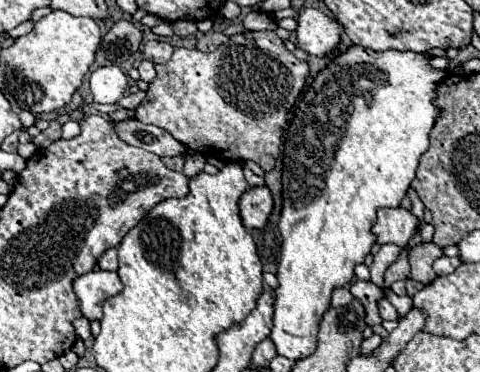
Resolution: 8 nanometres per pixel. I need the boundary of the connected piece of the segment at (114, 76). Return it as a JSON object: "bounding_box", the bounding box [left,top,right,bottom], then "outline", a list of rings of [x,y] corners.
{"bounding_box":[90,65,128,103],"outline":[[[116,65],[98,67],[90,75],[94,103],[118,103],[128,89],[128,77]]]}

